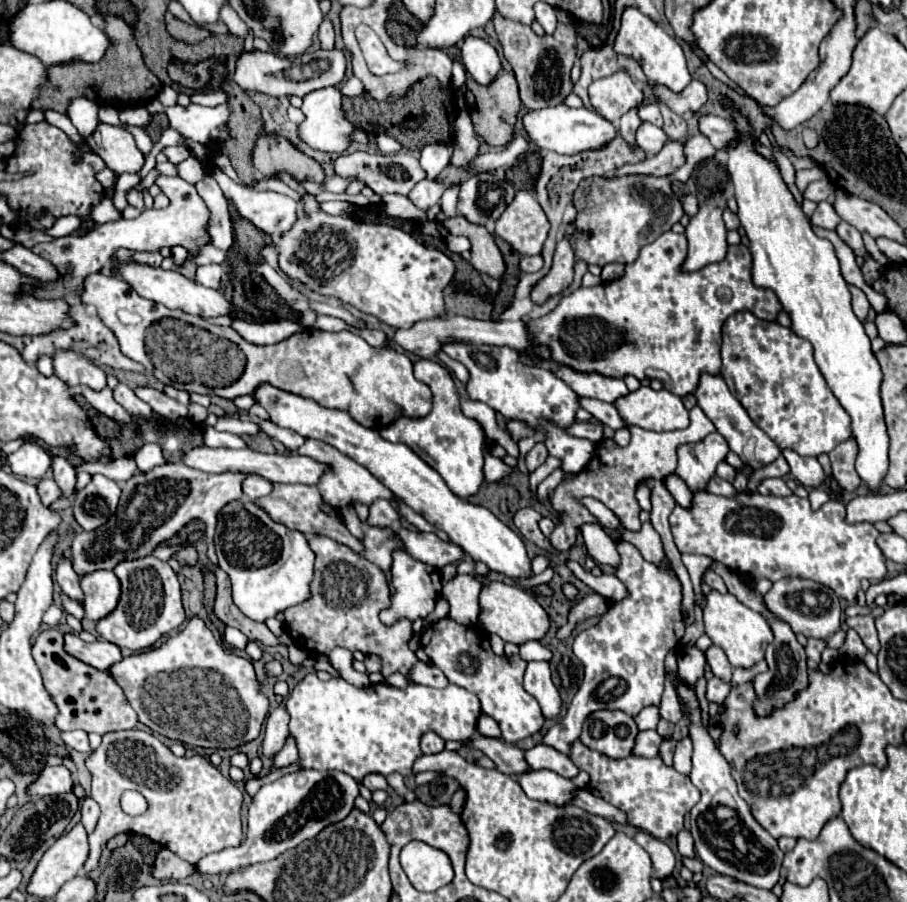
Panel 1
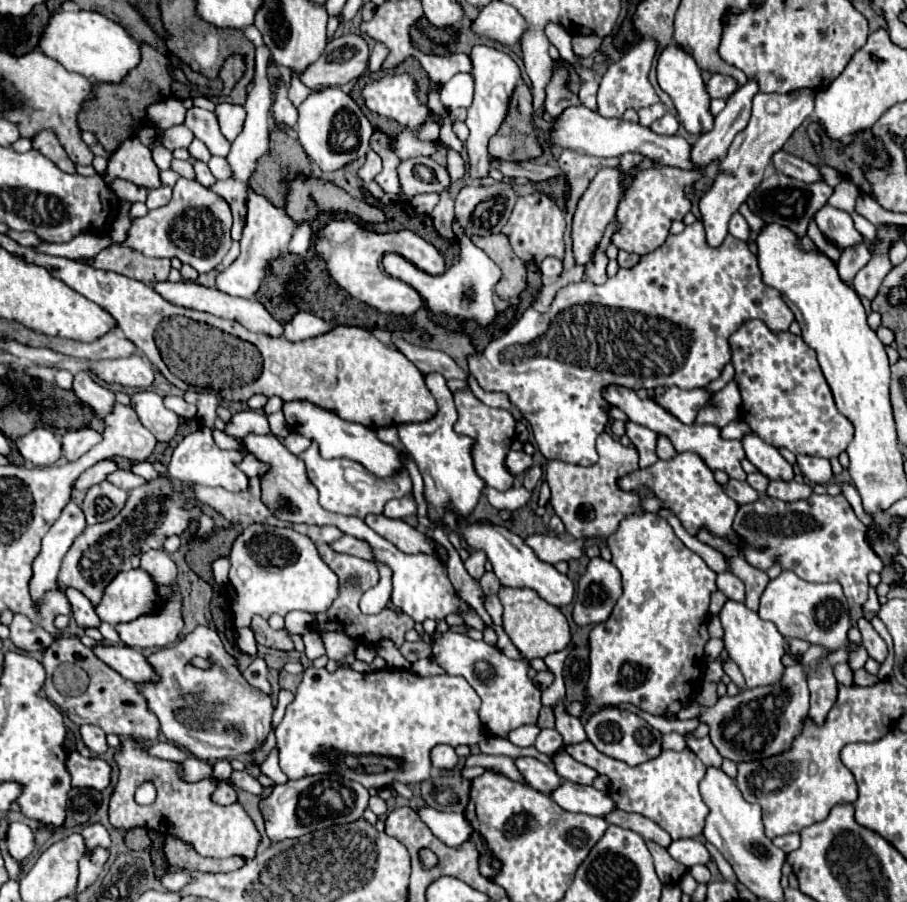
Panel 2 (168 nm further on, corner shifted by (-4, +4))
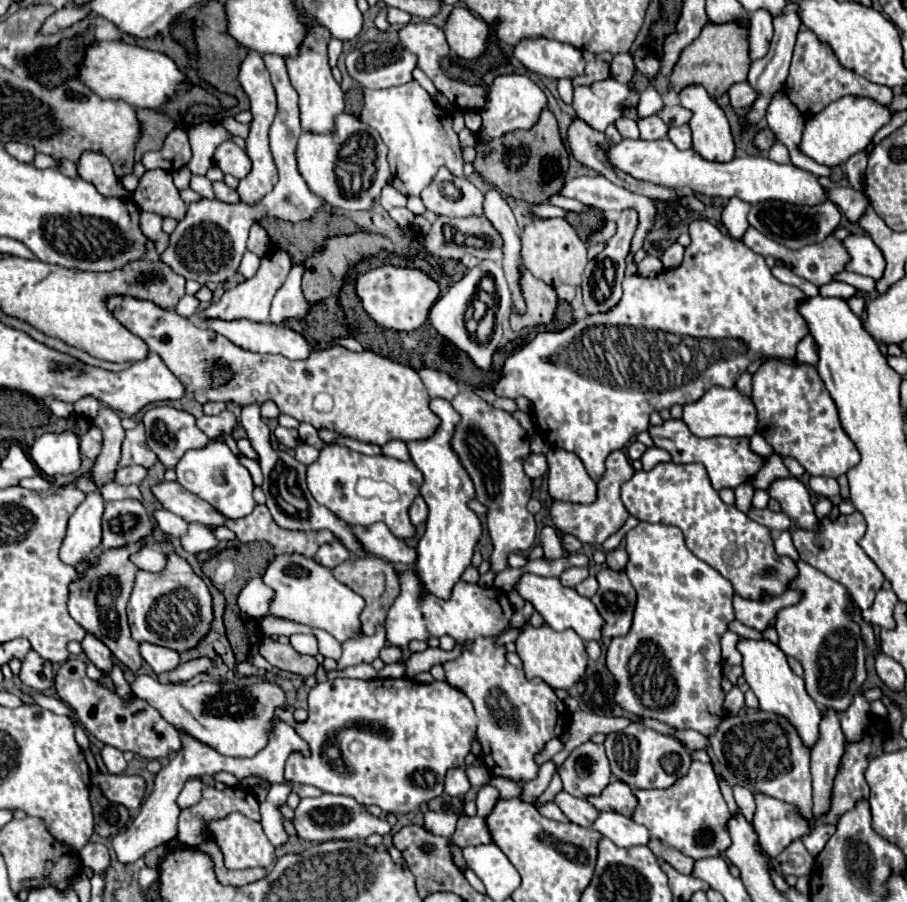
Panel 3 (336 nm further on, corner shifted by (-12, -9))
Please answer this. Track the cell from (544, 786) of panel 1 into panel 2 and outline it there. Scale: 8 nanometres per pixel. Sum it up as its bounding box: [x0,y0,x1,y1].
[550,781,616,817]

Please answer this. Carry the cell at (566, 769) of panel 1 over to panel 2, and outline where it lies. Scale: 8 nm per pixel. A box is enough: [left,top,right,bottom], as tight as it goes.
[554,753,598,785]

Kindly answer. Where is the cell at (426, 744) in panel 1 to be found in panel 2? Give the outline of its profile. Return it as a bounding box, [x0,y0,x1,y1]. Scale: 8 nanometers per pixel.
[432,745,458,771]

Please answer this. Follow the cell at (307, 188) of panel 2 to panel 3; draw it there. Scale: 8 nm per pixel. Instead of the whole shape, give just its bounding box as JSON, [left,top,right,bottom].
[302,228,394,302]

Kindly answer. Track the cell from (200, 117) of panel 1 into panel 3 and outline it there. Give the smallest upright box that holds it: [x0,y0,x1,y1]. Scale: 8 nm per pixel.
[214,142,250,178]

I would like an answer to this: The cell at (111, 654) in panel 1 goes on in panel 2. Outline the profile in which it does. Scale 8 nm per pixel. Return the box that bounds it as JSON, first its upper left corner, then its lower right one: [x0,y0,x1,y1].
[94,645,158,683]

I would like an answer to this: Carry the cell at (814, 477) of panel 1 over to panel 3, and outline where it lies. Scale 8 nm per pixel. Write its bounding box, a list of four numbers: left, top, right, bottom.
[810,476,838,498]

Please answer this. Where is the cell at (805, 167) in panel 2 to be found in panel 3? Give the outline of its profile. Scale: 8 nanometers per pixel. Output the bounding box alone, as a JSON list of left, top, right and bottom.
[826,186,866,222]

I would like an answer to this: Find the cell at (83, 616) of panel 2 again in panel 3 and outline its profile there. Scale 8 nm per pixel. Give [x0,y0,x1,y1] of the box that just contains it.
[82,634,112,672]

